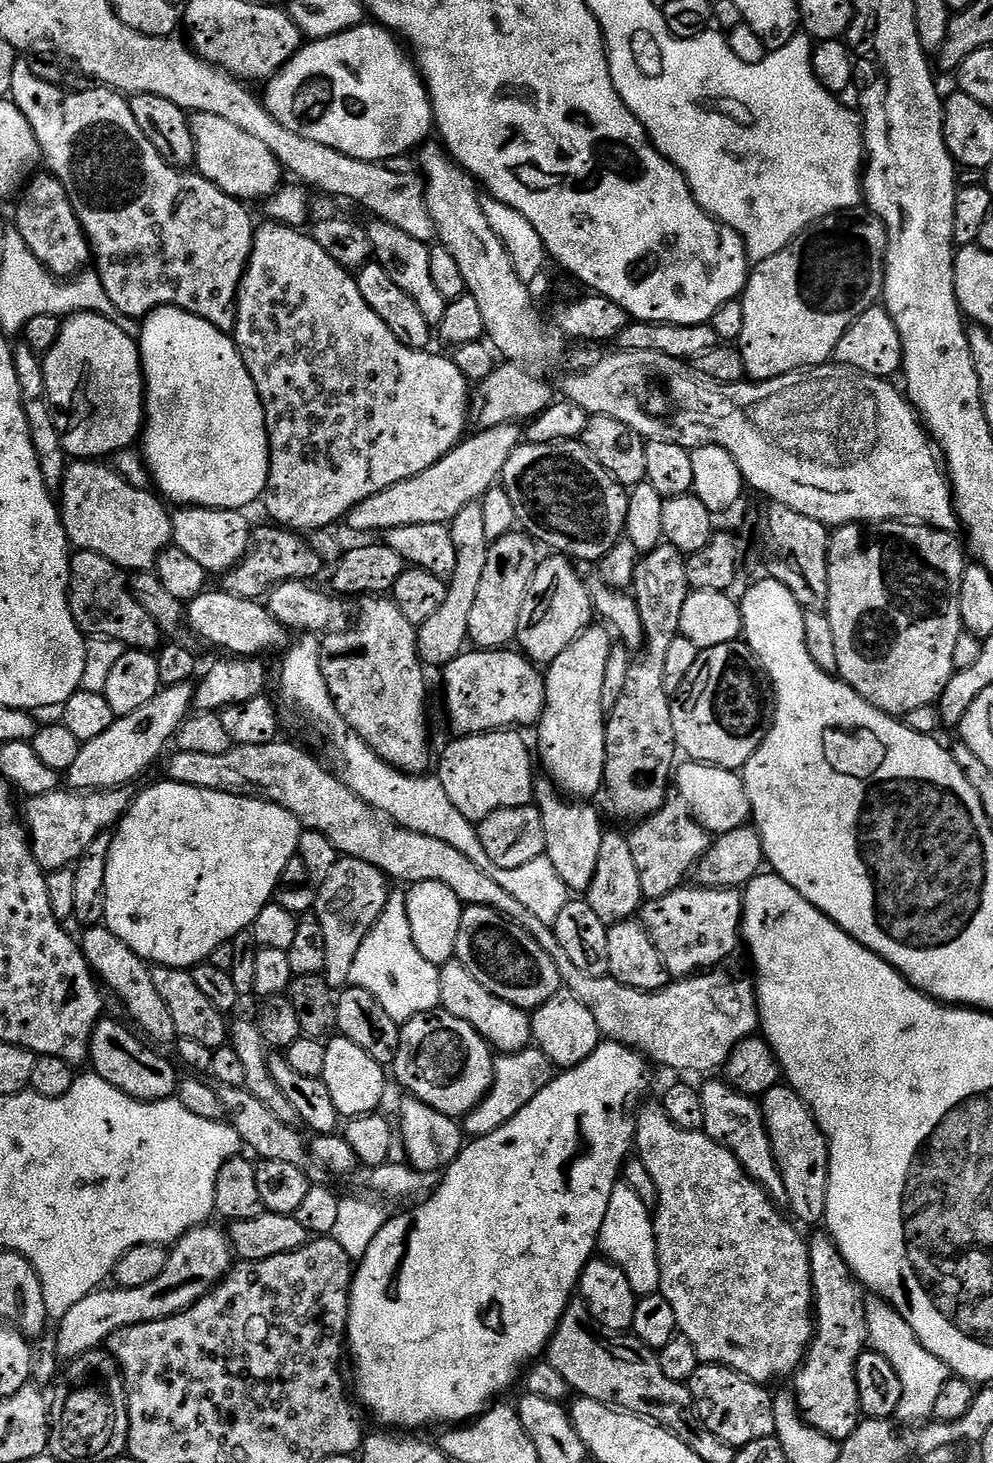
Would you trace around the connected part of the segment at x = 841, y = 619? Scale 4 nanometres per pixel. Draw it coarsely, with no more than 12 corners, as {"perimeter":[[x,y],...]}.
{"perimeter":[[903,520],[828,538],[838,676],[902,718],[950,682],[966,548]]}

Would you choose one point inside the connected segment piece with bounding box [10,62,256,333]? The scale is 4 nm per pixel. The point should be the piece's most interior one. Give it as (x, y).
(160, 235)

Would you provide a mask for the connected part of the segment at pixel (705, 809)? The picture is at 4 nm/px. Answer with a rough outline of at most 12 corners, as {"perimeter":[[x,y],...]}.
{"perimeter":[[684,762],[679,799],[709,834],[749,823],[733,769]]}

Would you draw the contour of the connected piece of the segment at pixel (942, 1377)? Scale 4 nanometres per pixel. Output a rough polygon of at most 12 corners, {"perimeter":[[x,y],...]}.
{"perimeter":[[879,1298],[868,1344],[902,1378],[895,1419],[927,1421],[948,1367]]}

